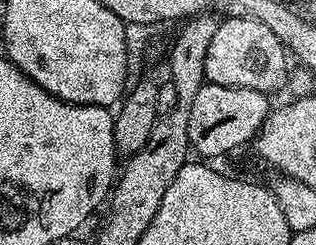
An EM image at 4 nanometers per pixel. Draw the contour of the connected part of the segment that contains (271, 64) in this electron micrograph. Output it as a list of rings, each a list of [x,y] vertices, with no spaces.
[[[255,17],[226,20],[223,18],[216,29],[216,37],[212,37],[212,45],[208,45],[208,57],[204,61],[204,69],[207,80],[216,85],[243,87],[244,89],[273,93],[286,79],[286,59],[288,60],[288,51],[277,39],[276,33],[272,33]]]

